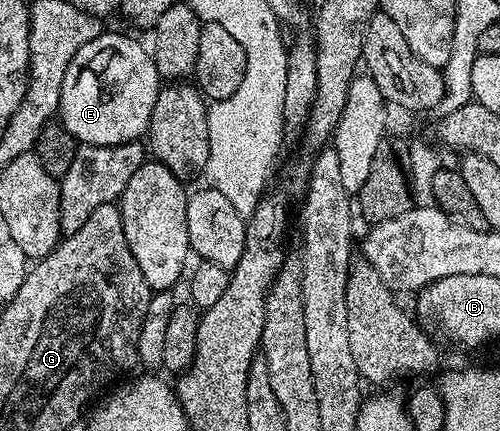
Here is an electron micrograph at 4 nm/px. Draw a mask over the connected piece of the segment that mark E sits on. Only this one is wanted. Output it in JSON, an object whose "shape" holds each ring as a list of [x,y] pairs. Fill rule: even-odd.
{"shape":[[[103,31],[91,43],[83,43],[63,75],[63,91],[59,99],[59,124],[82,145],[122,145],[144,138],[149,131],[151,111],[159,88],[157,68],[150,50],[133,37]]]}

